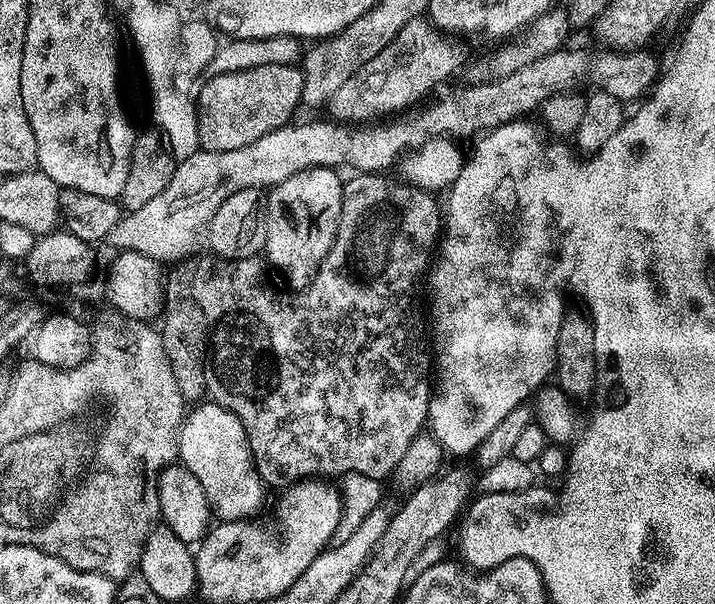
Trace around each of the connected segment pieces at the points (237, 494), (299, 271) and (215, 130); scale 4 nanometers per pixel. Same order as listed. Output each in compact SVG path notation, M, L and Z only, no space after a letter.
M212 400L197 403L193 408L180 425L177 444L179 461L200 481L215 519L223 522L257 515L266 490L253 466L248 435L241 420Z
M311 168L294 174L294 178L288 178L267 193L266 256L270 264L272 259L273 266L284 271L293 289L303 290L312 283L312 277L320 271L336 241L345 185L340 176L339 171L330 168Z
M296 64L254 66L224 72L201 87L200 146L206 152L225 152L250 146L262 134L278 130L293 119L304 98L304 74Z

